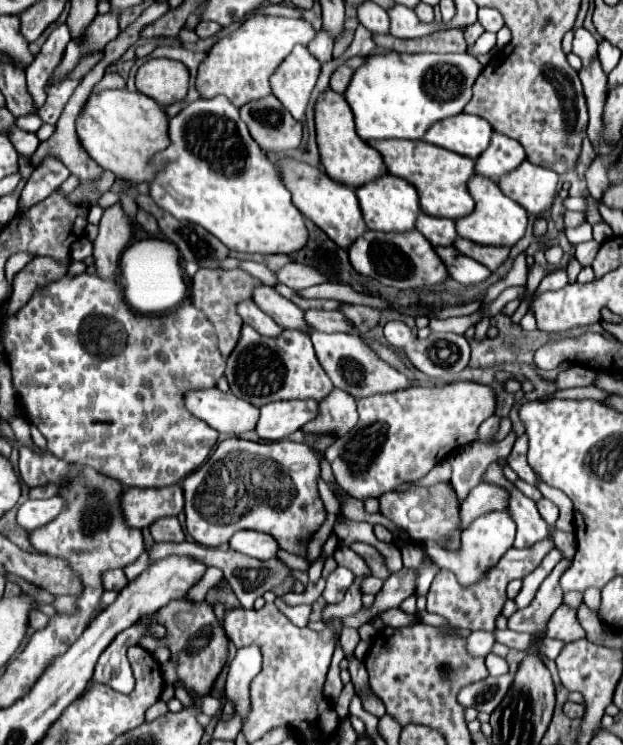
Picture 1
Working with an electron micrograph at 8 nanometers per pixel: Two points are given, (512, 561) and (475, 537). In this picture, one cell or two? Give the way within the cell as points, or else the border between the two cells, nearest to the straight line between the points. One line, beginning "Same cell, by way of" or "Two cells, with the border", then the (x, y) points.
Two cells, with the border (474, 584), (483, 577), (483, 574), (486, 574), (488, 569), (491, 569), (491, 566), (499, 563), (499, 560), (505, 555), (507, 550), (514, 547)

